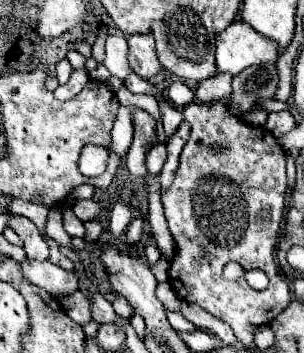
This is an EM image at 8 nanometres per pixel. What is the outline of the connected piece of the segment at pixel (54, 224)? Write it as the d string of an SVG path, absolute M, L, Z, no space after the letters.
M52 208L52 212L48 214L48 224L46 224L46 234L56 240L60 246L66 246L66 248L72 248L70 244L70 236L64 232L62 228L62 212Z

